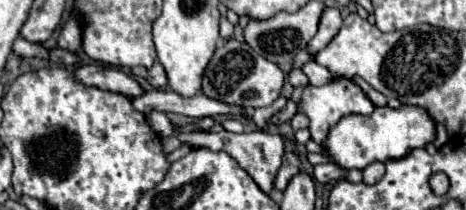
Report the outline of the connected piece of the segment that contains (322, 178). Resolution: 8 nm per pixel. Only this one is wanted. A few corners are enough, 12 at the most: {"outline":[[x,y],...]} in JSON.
{"outline":[[334,162],[314,166],[314,180],[326,184],[340,180],[346,170]]}

